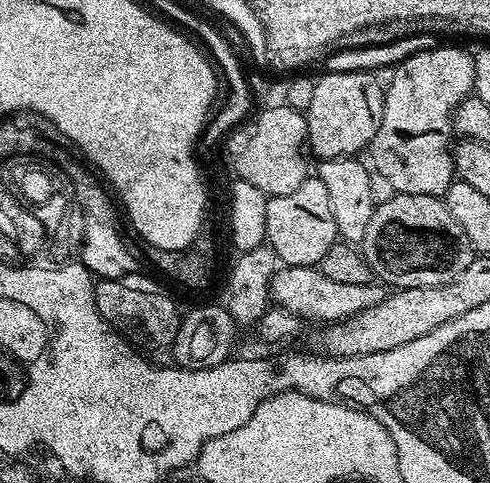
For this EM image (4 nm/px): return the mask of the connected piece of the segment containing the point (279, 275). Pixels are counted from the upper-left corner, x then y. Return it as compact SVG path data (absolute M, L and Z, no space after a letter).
M282 266L270 281L269 294L276 306L299 315L304 320L318 319L318 324L328 325L350 319L355 313L363 313L363 309L371 309L379 305L387 296L384 286L370 281L363 285L346 285L343 281L331 281L331 277L323 277L316 266L290 267Z

